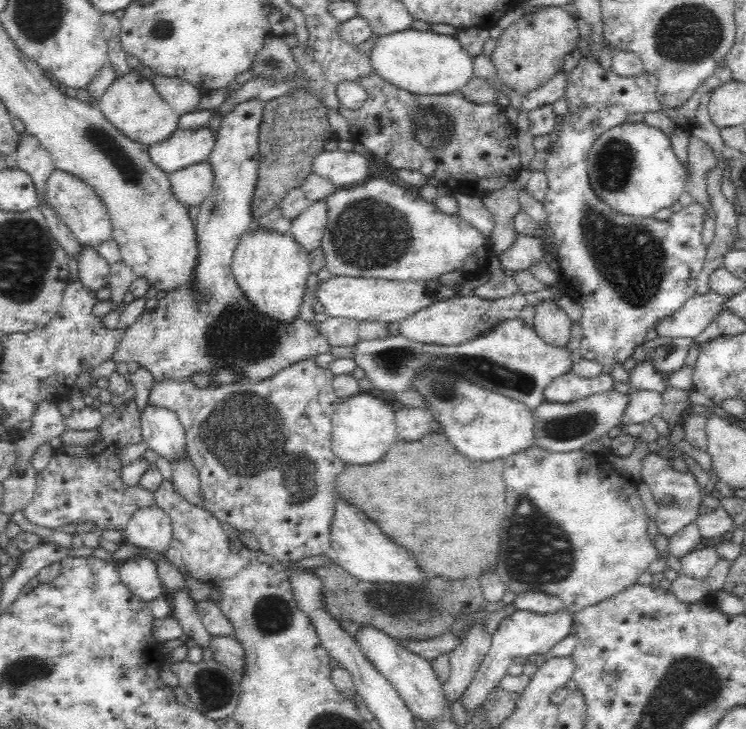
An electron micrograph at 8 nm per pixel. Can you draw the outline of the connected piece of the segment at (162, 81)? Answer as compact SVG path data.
M157 75L152 78L152 85L167 104L180 115L196 111L202 97L196 86L177 77Z

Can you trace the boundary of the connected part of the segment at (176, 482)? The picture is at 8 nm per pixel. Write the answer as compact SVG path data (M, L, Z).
M190 455L171 462L172 483L177 492L193 506L204 507L204 495L200 490L199 472L192 464Z

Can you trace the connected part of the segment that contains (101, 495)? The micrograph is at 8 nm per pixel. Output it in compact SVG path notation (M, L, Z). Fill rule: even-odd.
M128 400L125 405L120 405L115 412L106 415L102 424L97 428L97 437L88 445L75 444L62 445L55 450L47 467L37 473L36 489L30 504L23 508L23 513L32 524L48 529L58 529L62 525L81 524L85 522L94 523L100 532L116 530L124 532L130 518L139 508L152 507L156 505L155 495L151 490L140 485L127 486L122 481L122 462L120 452L128 444L136 444L142 440L141 414L138 413L136 400Z

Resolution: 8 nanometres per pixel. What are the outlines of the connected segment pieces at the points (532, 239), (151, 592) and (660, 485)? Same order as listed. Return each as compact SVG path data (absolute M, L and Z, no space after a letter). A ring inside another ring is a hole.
M516 234L516 241L510 248L499 254L501 265L505 270L522 270L534 268L536 261L542 259L544 248L535 236Z
M136 555L131 559L121 562L119 577L140 600L145 602L162 596L161 580L154 561L147 555Z
M659 452L648 453L642 458L641 481L650 487L654 501L658 505L658 515L655 522L658 531L663 536L669 538L684 527L689 526L693 521L697 522L697 518L704 511L701 504L702 491L696 481L696 476L691 471L672 471ZM664 496L674 500L673 505L665 506L663 504Z

